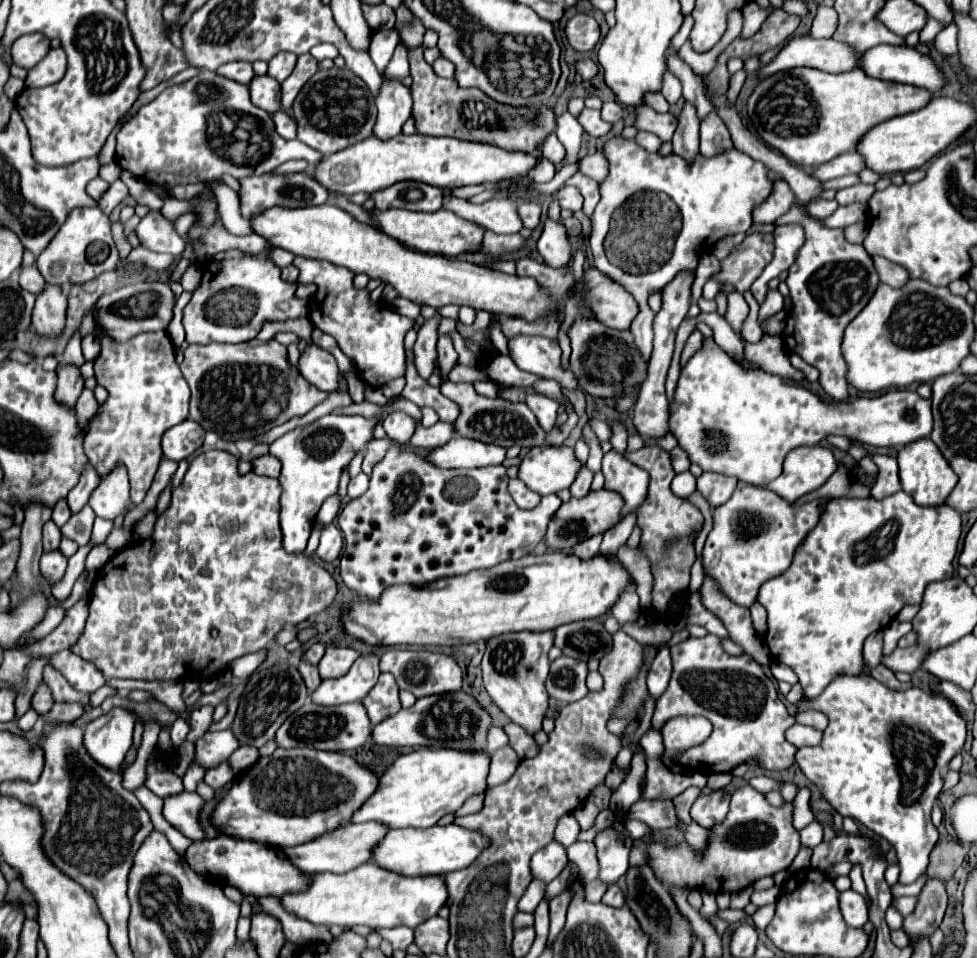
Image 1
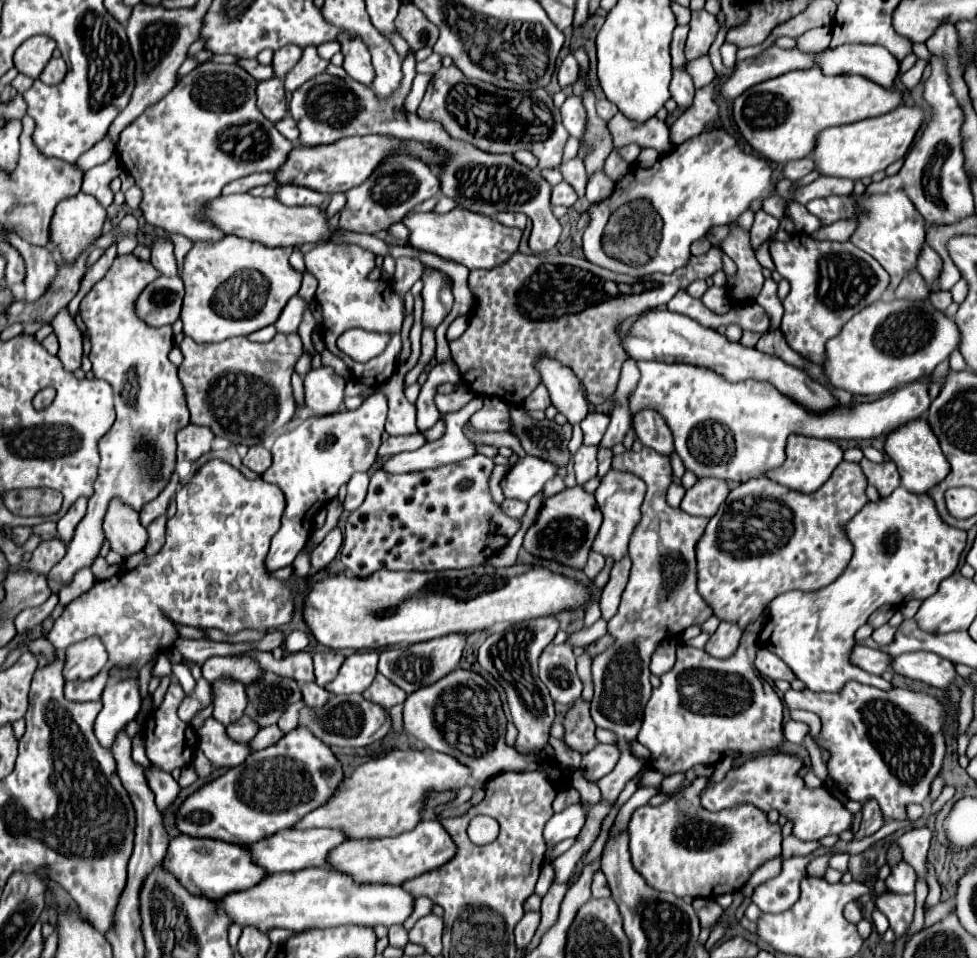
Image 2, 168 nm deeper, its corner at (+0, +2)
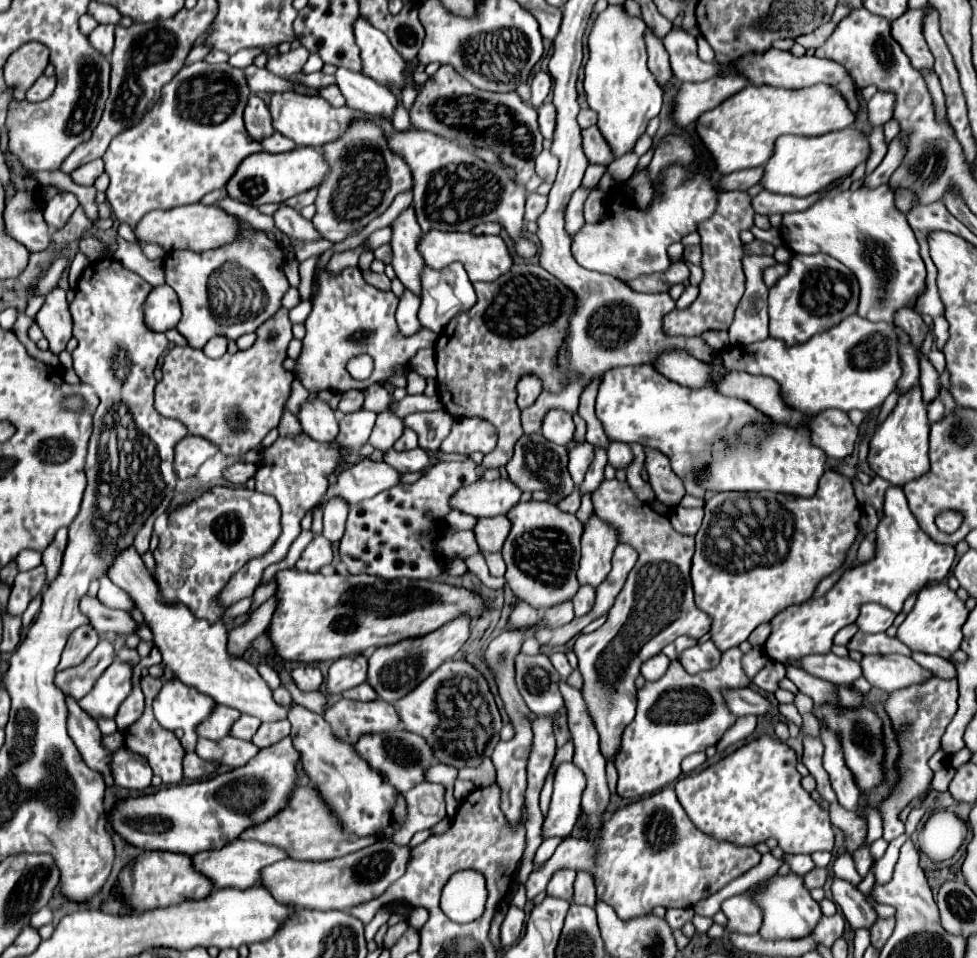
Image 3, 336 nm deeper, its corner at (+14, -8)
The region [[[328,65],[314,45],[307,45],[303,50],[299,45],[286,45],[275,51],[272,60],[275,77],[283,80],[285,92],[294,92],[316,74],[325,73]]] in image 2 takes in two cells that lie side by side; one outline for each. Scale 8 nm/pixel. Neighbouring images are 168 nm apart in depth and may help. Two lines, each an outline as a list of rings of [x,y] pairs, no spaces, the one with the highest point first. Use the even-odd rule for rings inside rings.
[[[286,45],[284,48],[275,51],[272,60],[275,77],[283,80],[288,71],[300,61],[302,52],[303,50],[299,45]]]
[[[307,45],[303,49],[300,61],[288,71],[283,79],[285,92],[294,92],[300,85],[316,77],[316,74],[325,73],[328,65],[329,62],[318,55],[317,46]]]

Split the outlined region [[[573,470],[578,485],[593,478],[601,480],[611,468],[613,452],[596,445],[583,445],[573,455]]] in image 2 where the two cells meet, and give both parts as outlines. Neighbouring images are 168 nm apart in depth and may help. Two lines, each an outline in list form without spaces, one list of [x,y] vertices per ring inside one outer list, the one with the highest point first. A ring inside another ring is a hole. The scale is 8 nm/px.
[[[583,445],[573,455],[573,470],[578,485],[583,485],[586,481],[595,478],[599,463],[597,461],[597,454],[599,446]]]
[[[599,447],[599,452],[597,454],[597,461],[599,463],[599,467],[597,469],[597,474],[595,478],[601,480],[606,476],[609,469],[611,468],[611,462],[613,459],[613,452],[611,449],[605,449],[603,447]]]

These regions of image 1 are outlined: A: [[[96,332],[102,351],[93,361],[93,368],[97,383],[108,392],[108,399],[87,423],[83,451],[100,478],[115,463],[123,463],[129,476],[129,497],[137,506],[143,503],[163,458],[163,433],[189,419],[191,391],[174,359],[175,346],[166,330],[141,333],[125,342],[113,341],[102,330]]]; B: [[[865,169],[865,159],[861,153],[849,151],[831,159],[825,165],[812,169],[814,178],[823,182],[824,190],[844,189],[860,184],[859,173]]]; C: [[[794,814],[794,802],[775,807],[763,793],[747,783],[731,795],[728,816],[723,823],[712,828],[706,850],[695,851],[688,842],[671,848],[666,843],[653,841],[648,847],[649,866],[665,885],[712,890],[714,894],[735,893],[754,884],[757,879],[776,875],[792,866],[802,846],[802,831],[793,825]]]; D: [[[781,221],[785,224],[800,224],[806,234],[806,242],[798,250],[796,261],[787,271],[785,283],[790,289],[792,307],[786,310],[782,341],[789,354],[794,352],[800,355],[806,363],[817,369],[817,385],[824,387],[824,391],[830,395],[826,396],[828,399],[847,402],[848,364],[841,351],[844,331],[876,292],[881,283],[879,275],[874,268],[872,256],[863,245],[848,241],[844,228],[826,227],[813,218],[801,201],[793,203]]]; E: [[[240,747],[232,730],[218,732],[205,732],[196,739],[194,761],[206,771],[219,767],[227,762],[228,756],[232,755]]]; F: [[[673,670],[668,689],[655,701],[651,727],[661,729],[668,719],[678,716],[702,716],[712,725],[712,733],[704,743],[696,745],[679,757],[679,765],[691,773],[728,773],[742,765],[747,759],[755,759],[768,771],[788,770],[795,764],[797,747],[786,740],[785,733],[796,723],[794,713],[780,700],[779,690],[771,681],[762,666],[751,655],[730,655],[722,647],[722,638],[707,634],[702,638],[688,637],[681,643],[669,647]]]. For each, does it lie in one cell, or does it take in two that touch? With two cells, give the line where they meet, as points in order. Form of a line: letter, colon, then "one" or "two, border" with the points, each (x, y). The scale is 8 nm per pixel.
A: one
B: two, border (857, 174), (849, 173), (823, 182)
C: one
D: one
E: one
F: one

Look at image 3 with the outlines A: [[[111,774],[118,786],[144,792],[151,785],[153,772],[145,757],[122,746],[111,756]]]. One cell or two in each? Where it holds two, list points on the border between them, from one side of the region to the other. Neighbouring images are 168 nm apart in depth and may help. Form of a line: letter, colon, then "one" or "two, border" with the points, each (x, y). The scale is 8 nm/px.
A: one

